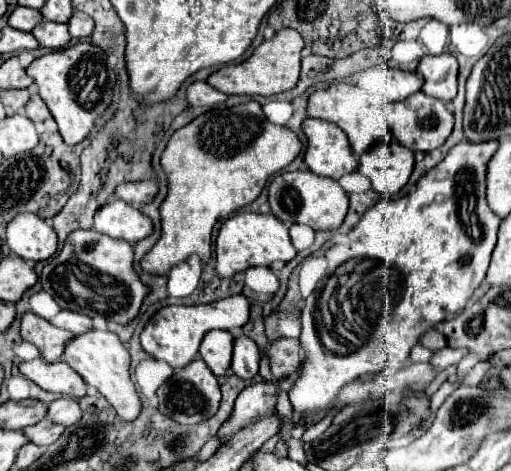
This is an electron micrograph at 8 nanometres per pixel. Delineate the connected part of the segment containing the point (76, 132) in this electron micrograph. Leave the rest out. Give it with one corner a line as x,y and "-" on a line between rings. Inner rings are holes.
78,42
74,46
68,46
68,48
62,48
62,50
56,50
56,52
36,58
28,66
28,76
34,78
34,84
38,86
38,94
44,100
44,104
50,108
66,144
78,144
90,134
96,120
108,110
112,96
114,96
114,86
116,86
114,68
108,64
104,50
92,42

